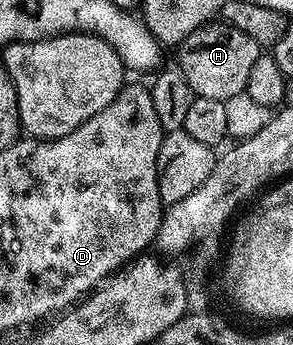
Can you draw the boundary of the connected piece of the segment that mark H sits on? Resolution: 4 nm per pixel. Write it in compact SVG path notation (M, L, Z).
M212 21L197 28L179 44L178 51L178 68L195 96L221 101L245 92L249 72L256 59L262 56L262 48L254 39L222 21Z

